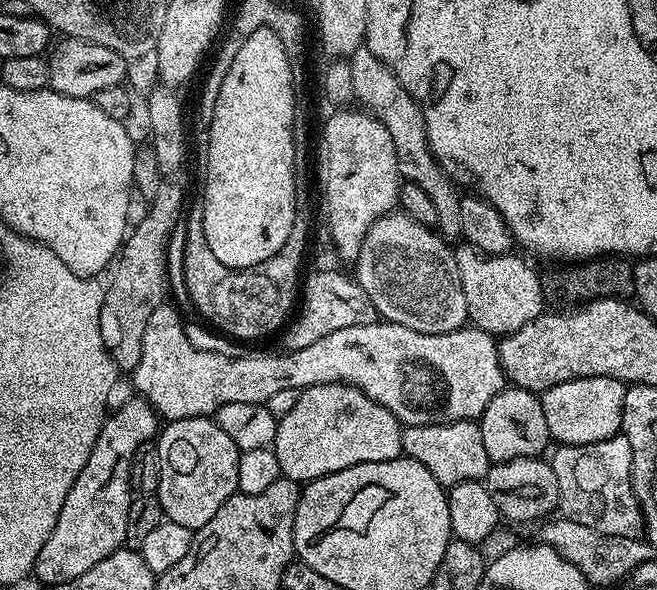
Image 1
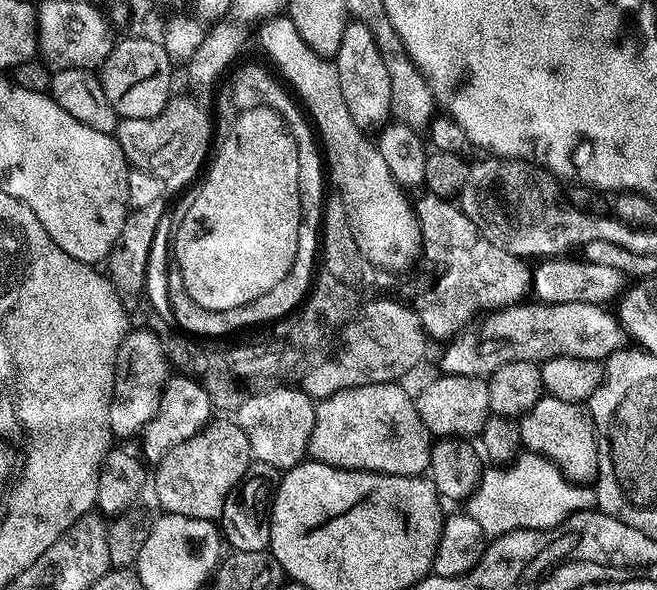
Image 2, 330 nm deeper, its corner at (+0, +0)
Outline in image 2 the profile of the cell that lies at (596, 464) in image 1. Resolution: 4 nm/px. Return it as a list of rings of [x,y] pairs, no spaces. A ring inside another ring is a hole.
[[[545,394],[540,397],[538,403],[526,415],[519,417],[518,423],[520,426],[520,442],[527,451],[546,457],[569,480],[574,480],[578,484],[587,485],[589,482],[595,481],[598,470],[598,442],[596,441],[596,431],[592,425],[592,416],[584,404],[562,402],[562,398],[554,398]]]

